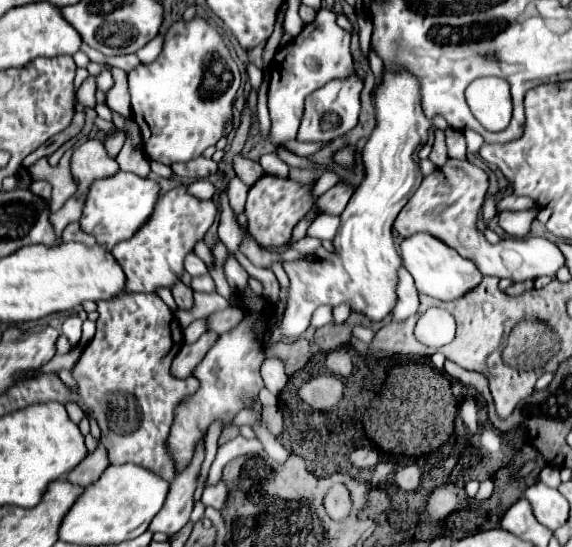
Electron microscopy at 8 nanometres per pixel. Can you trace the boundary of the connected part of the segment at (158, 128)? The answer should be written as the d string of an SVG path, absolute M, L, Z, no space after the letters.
M194 17L188 23L176 21L166 31L164 39L166 45L162 55L156 61L148 65L140 63L134 71L130 71L128 83L132 95L132 115L134 121L140 125L144 153L154 161L172 165L176 161L190 161L194 157L200 157L206 147L216 145L216 141L224 137L226 123L234 119L232 111L234 111L234 97L240 87L240 69L230 57L230 51L226 49L220 33L200 17Z

